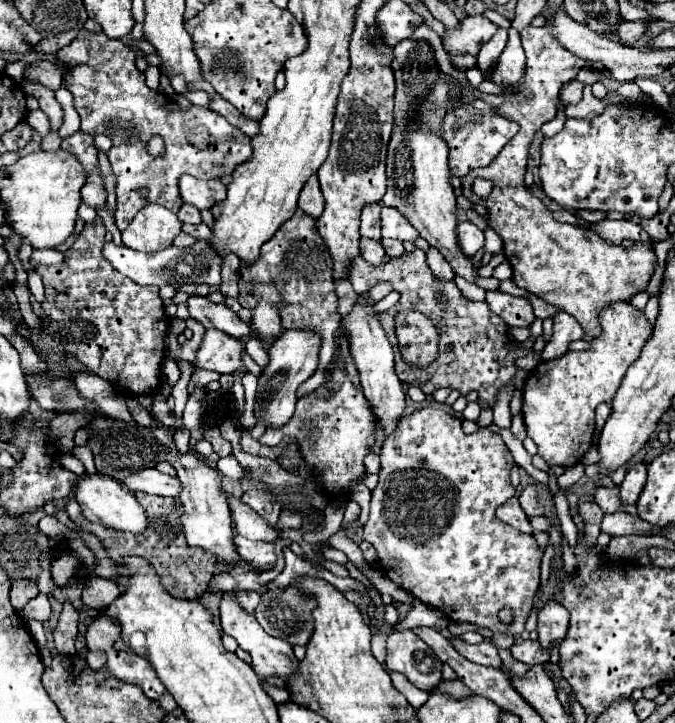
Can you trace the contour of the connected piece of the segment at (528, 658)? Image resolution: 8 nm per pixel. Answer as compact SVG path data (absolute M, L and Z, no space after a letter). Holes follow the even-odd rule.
M524 640L522 644L514 644L514 648L510 648L510 650L512 650L512 656L516 660L526 662L528 666L544 664L550 658L550 650L542 648L538 640ZM536 658L542 658L542 660L536 660Z

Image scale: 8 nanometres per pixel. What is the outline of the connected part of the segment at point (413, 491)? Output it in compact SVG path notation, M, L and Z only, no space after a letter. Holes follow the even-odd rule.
M418 408L412 414L402 416L400 422L398 422L398 428L384 440L382 450L380 450L380 462L382 462L380 482L378 482L378 486L372 492L370 518L364 524L364 540L370 542L376 548L376 554L378 554L380 568L382 568L384 576L390 578L392 582L396 582L400 588L408 590L414 598L418 598L424 604L428 604L428 606L444 612L450 620L456 620L456 622L472 622L472 624L478 624L478 626L486 626L492 632L506 632L506 634L512 634L512 636L520 636L524 632L526 618L528 618L528 614L530 614L530 610L534 606L534 598L538 594L542 552L540 552L534 536L528 536L528 534L522 534L522 532L510 528L508 524L504 524L502 520L498 520L496 514L494 514L496 508L500 504L504 504L508 498L512 498L514 492L516 492L512 488L512 484L510 484L510 470L514 466L514 464L510 464L510 460L514 460L514 458L512 458L510 450L506 448L504 440L500 438L500 434L490 432L486 428L480 428L474 434L464 434L462 432L462 426L460 426L460 420L454 414L448 414L442 408ZM504 606L508 606L512 610L512 614L514 614L512 624L502 624L496 618L498 612Z

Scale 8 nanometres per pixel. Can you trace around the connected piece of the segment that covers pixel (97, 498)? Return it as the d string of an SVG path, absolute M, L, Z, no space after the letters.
M100 474L82 478L76 488L76 502L80 504L84 518L94 524L104 524L106 528L128 530L134 534L142 534L148 526L148 516L144 506L134 498L132 492L126 492L114 478L100 476Z

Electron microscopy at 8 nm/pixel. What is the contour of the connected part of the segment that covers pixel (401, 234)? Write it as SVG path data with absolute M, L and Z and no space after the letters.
M382 206L380 226L382 226L382 238L396 238L396 240L418 238L418 230L408 222L408 218L402 212L396 212L396 208Z

